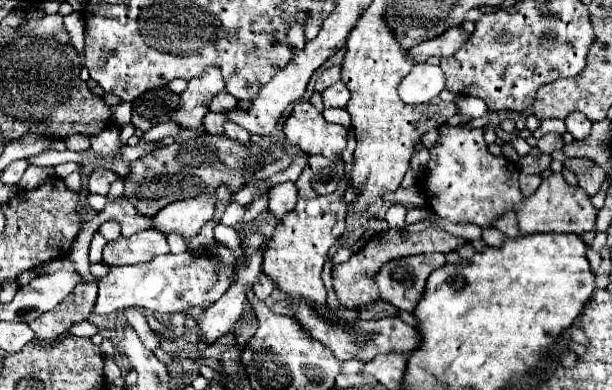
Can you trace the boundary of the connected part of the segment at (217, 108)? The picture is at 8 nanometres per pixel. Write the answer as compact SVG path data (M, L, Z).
M223 90L211 100L211 110L213 112L225 112L225 110L233 110L237 104L239 104L239 100L235 96L231 96L227 90Z

